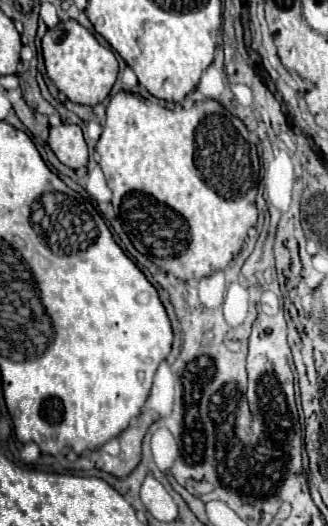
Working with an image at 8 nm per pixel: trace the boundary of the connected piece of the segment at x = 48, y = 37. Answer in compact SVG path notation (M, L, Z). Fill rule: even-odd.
M64 20L56 28L50 28L42 38L42 54L46 72L60 92L68 96L70 102L96 106L102 102L118 76L118 60L110 48L104 48L92 32L88 32L76 20Z

